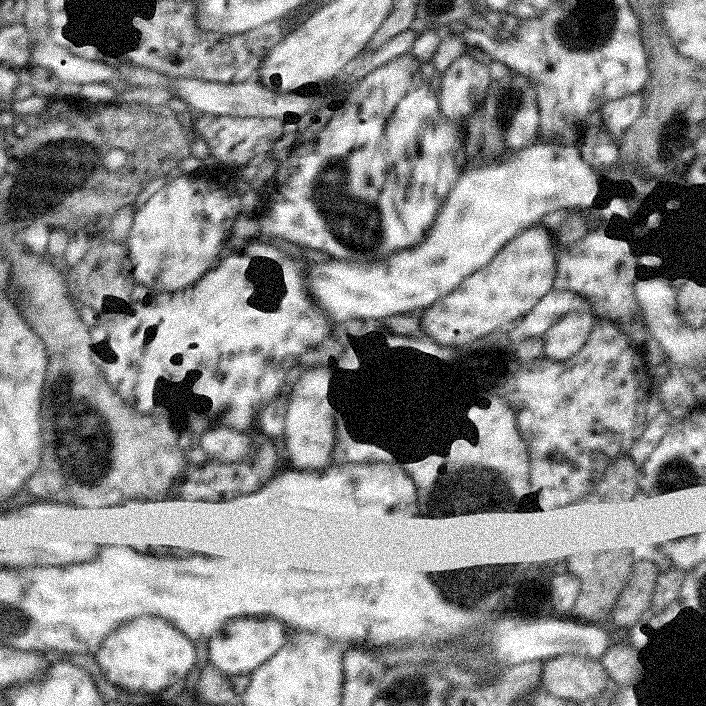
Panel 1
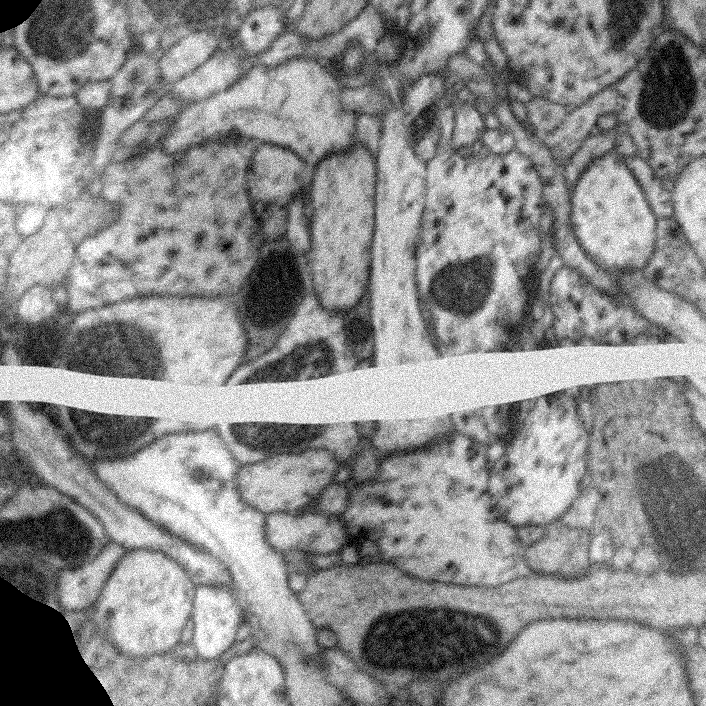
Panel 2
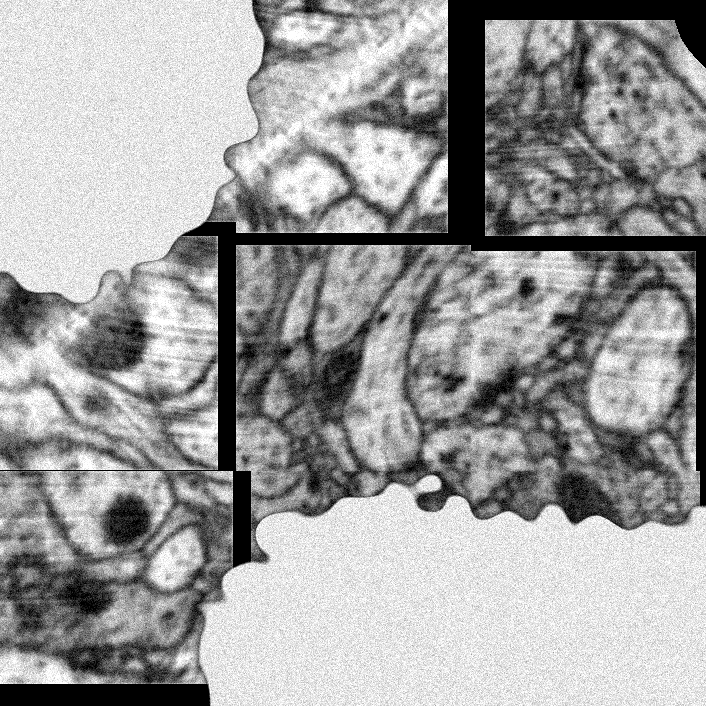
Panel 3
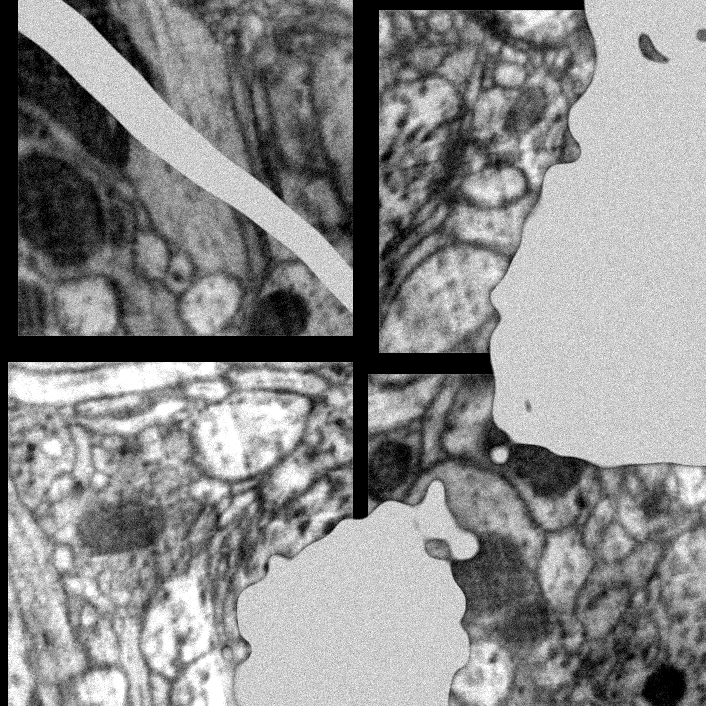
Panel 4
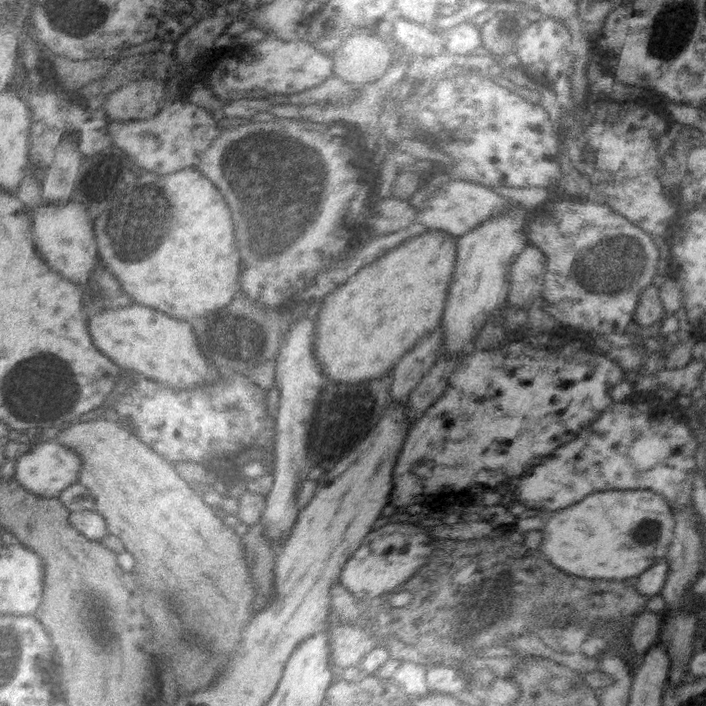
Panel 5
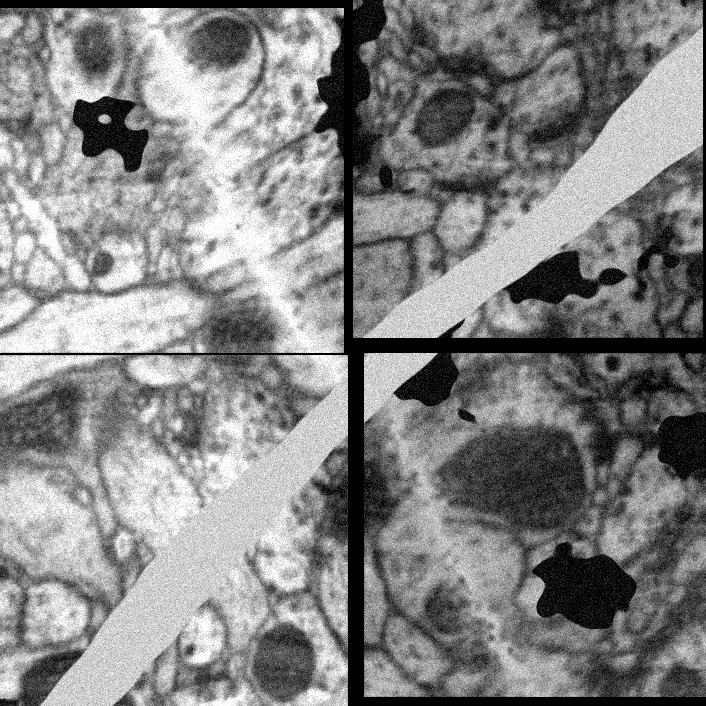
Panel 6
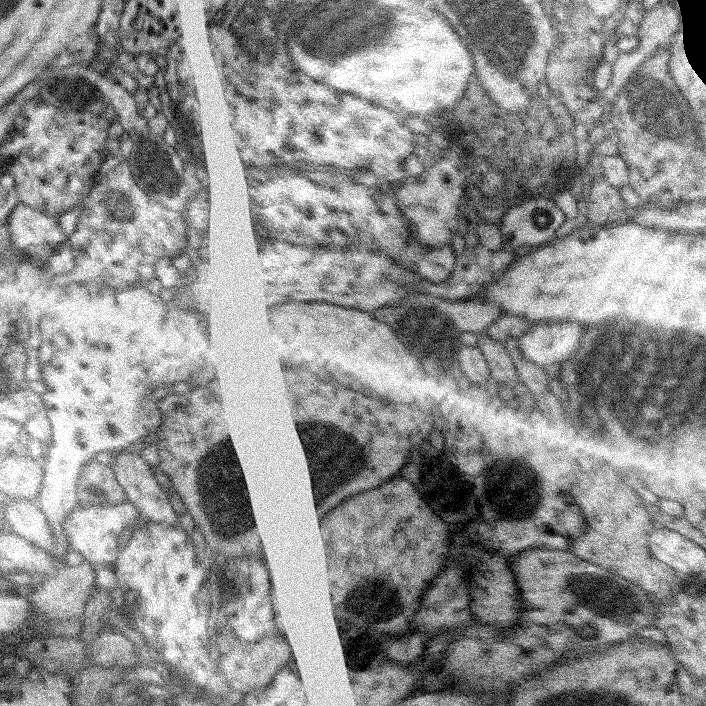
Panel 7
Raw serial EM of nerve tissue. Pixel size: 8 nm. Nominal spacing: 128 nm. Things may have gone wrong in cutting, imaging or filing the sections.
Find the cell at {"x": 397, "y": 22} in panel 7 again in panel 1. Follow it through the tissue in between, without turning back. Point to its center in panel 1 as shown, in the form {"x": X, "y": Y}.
{"x": 328, "y": 39}

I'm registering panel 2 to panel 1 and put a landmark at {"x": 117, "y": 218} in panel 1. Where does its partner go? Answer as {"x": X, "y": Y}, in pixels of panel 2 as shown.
{"x": 601, "y": 497}

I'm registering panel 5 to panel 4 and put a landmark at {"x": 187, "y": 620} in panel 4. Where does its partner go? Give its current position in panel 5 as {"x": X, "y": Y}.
{"x": 398, "y": 544}

